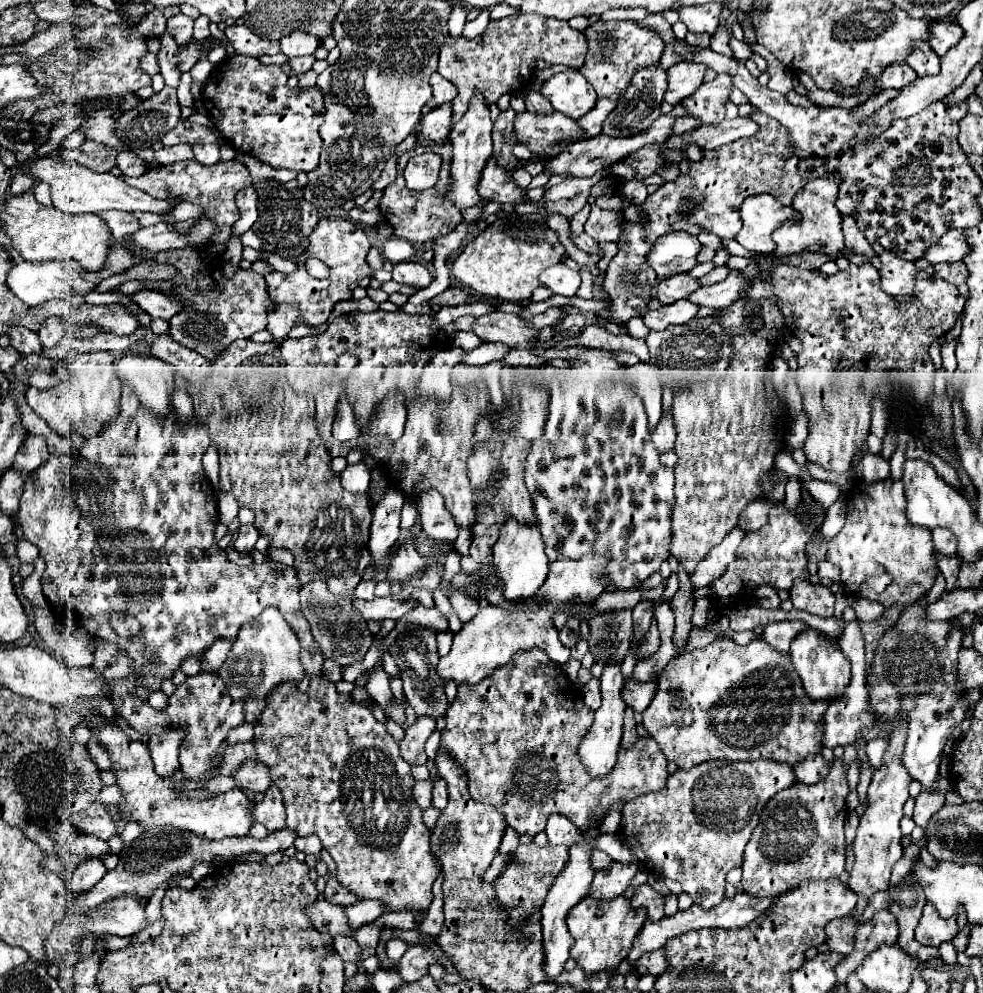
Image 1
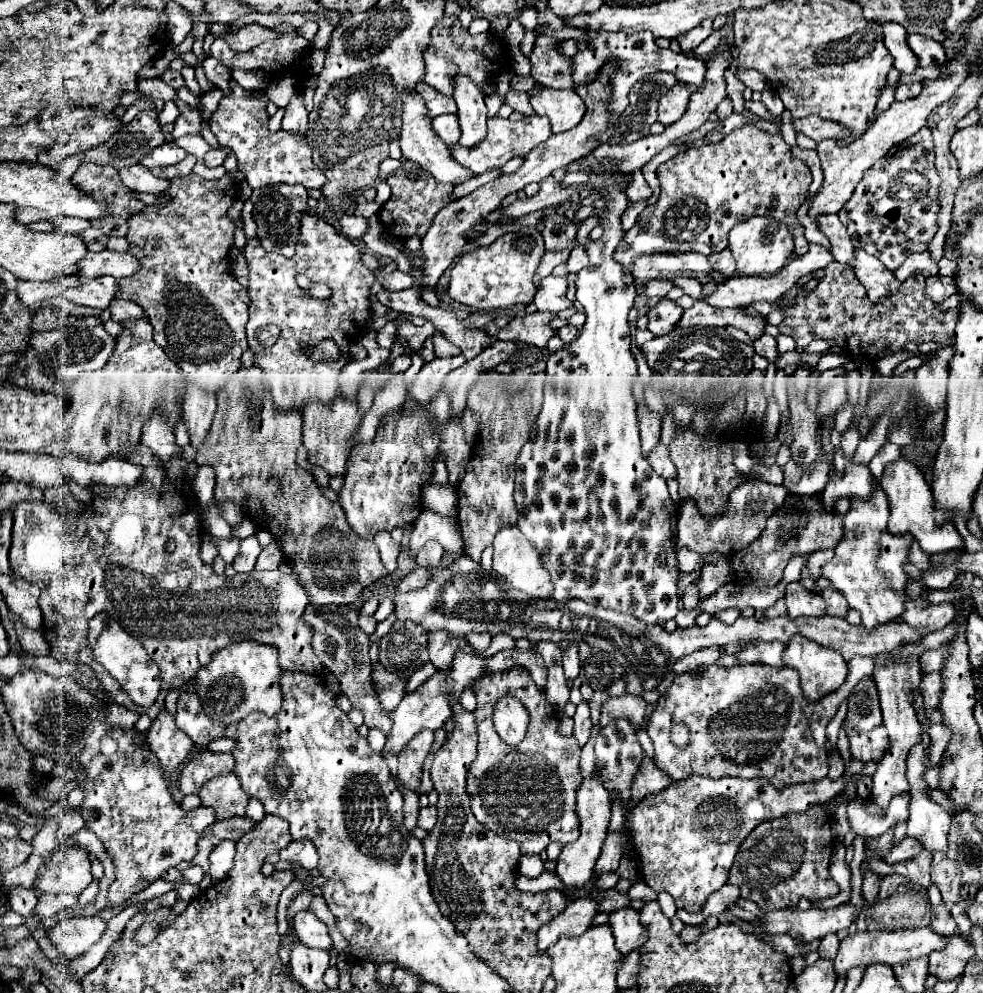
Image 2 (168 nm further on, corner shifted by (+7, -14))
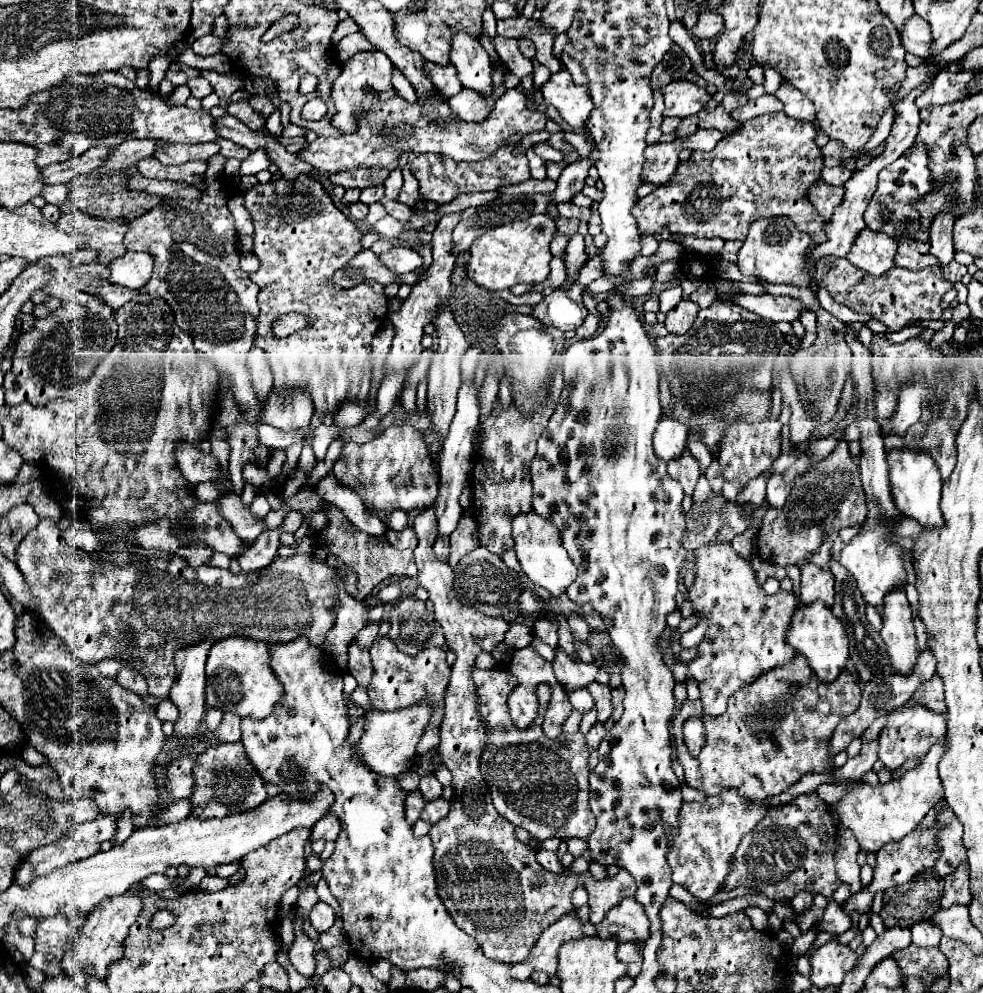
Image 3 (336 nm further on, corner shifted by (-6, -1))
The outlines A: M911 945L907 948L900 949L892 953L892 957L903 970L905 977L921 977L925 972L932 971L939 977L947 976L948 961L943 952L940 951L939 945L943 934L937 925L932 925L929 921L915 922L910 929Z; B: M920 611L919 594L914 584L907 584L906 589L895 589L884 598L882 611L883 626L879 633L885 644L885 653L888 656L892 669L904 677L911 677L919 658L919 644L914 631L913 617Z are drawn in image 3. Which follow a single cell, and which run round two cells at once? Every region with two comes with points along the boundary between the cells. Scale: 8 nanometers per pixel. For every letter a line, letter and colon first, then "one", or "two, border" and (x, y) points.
A: two, border (911, 945), (915, 944), (920, 948), (938, 948)
B: two, border (905, 589), (907, 602), (915, 615)

